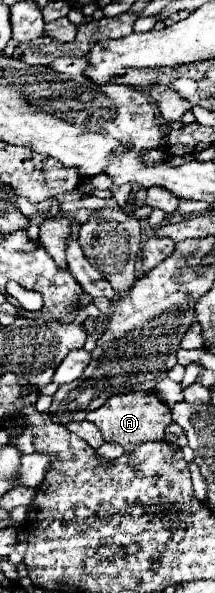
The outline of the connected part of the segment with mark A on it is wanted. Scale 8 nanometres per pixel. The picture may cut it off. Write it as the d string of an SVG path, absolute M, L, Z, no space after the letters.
M128 392L108 398L100 408L88 412L88 422L96 424L106 442L118 442L126 452L132 452L146 440L164 440L164 428L172 422L170 408L154 392Z

